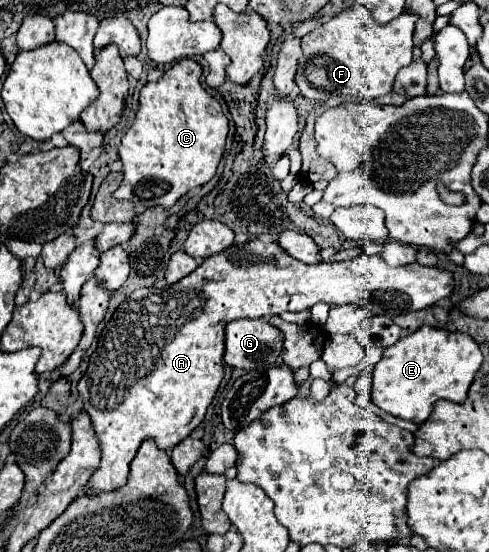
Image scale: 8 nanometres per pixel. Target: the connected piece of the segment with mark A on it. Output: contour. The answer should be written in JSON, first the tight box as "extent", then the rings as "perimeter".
{"extent":[79,237,453,493],"perimeter":[[[253,237],[253,239],[247,239],[241,247],[239,245],[231,245],[227,247],[225,251],[213,255],[213,257],[207,257],[191,275],[183,277],[179,283],[175,285],[167,285],[165,289],[139,289],[135,293],[131,293],[115,311],[115,315],[111,317],[111,321],[105,325],[101,337],[99,337],[99,343],[97,343],[97,349],[93,351],[91,359],[89,359],[89,369],[85,371],[85,375],[81,377],[79,381],[79,393],[83,397],[83,409],[91,415],[91,421],[93,421],[93,427],[95,427],[95,433],[99,435],[99,441],[101,441],[101,465],[99,469],[93,473],[89,485],[87,485],[87,493],[95,493],[95,491],[113,491],[117,487],[121,487],[123,483],[127,483],[127,471],[129,471],[129,463],[133,461],[139,445],[143,443],[143,439],[147,437],[155,437],[157,441],[157,447],[163,447],[165,451],[171,451],[179,441],[183,441],[205,417],[205,411],[207,407],[211,405],[221,381],[223,381],[223,375],[225,375],[225,367],[223,367],[223,353],[225,353],[225,327],[227,323],[235,321],[235,319],[249,318],[260,319],[262,317],[273,317],[273,315],[279,315],[283,311],[307,311],[311,309],[313,305],[317,303],[327,303],[329,307],[339,307],[339,305],[359,305],[359,307],[365,307],[369,311],[373,311],[375,315],[389,315],[389,317],[397,317],[401,313],[409,313],[409,311],[419,311],[423,307],[431,307],[433,303],[437,303],[439,299],[445,299],[449,297],[453,291],[453,275],[449,271],[443,271],[443,269],[437,269],[437,267],[425,267],[425,265],[419,265],[419,263],[413,263],[413,265],[405,265],[405,267],[389,267],[379,255],[359,255],[355,259],[349,259],[341,262],[319,262],[317,264],[307,265],[307,263],[299,263],[297,259],[293,259],[283,247],[279,247],[277,241],[263,241],[261,237]]]}

